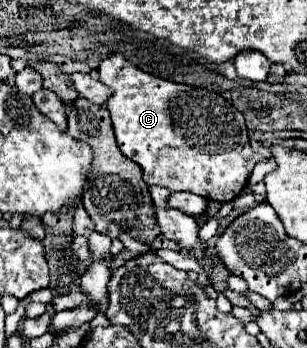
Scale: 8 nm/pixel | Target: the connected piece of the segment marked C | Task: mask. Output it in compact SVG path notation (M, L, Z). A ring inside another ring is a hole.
M114 53L100 63L98 79L112 89L112 95L106 101L106 109L112 117L118 147L124 157L142 167L144 181L148 185L160 185L170 191L196 193L200 197L206 197L208 201L218 203L228 203L244 191L256 159L248 143L242 113L234 111L234 107L222 95L202 87L194 89L144 73L142 69L126 61L120 53Z

